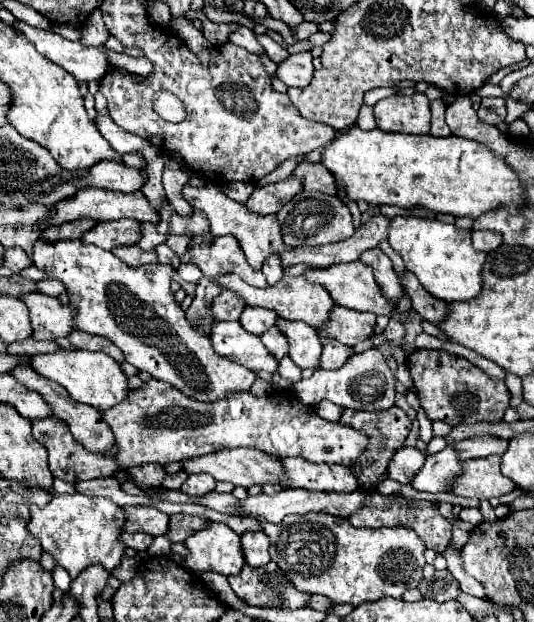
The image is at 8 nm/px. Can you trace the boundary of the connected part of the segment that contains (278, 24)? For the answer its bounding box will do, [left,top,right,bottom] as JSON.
[253,16,295,46]

